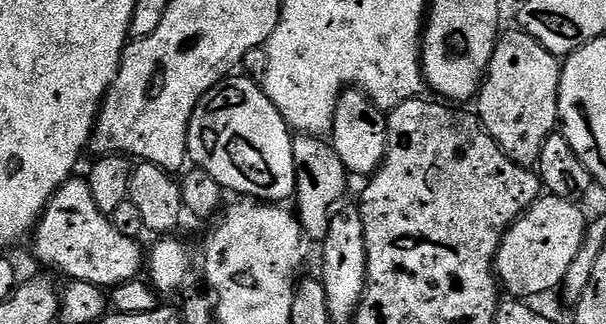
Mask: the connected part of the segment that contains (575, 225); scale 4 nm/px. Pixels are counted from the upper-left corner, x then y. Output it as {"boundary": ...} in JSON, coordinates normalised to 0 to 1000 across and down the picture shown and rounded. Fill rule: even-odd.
{"boundary":[[[901,599],[835,707],[835,728],[815,799],[815,836],[827,886],[833,898],[837,889],[843,917],[875,920],[868,914],[888,914],[913,889],[916,898],[926,880],[967,719],[970,667],[954,639],[949,620]]]}

